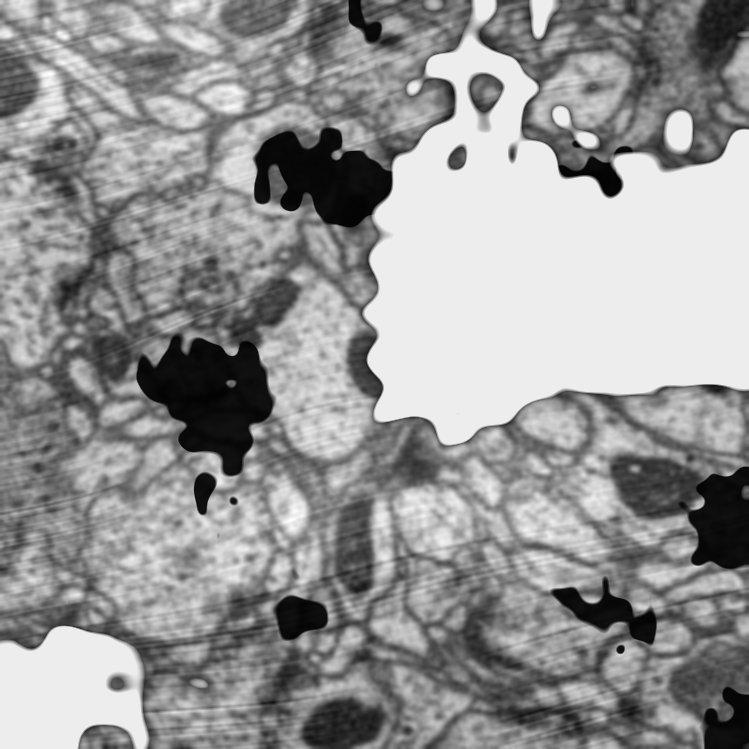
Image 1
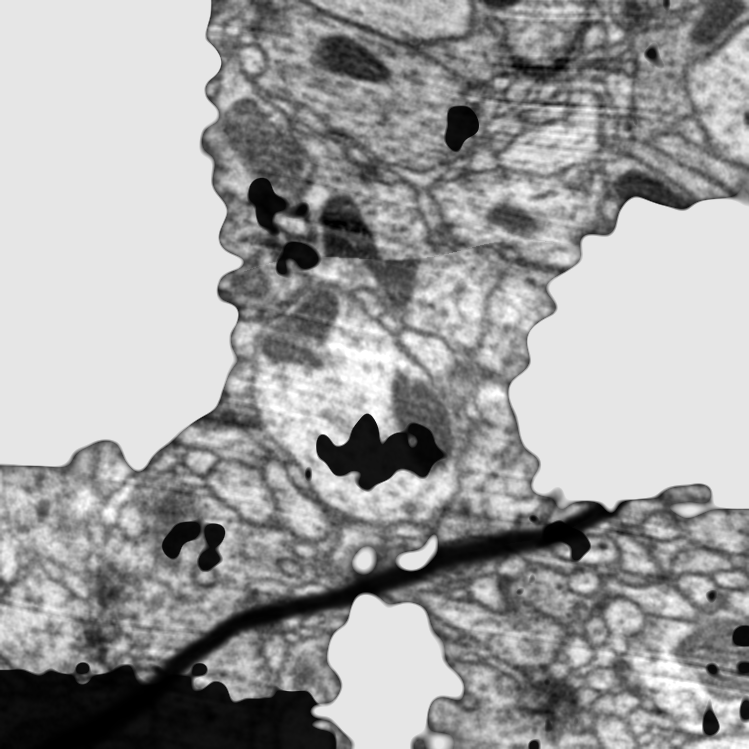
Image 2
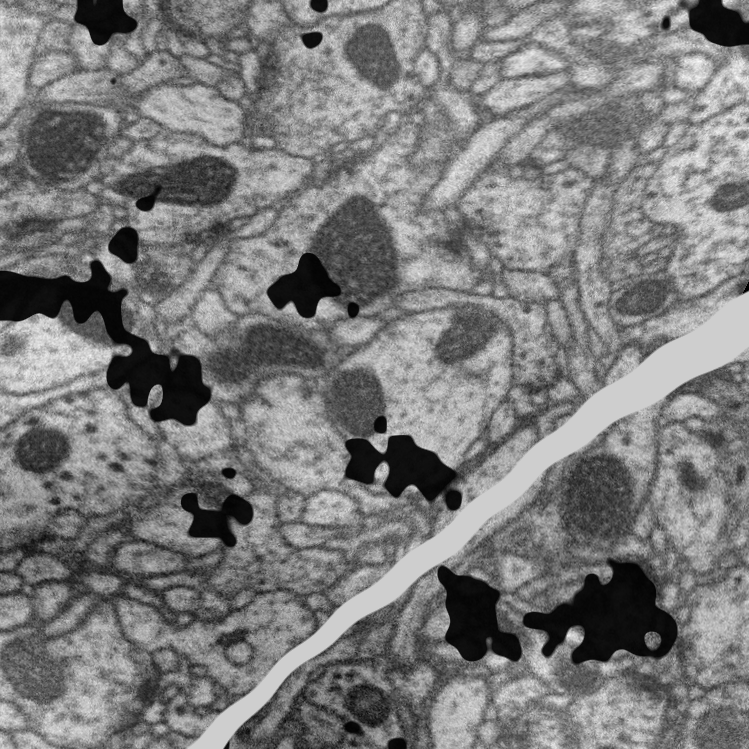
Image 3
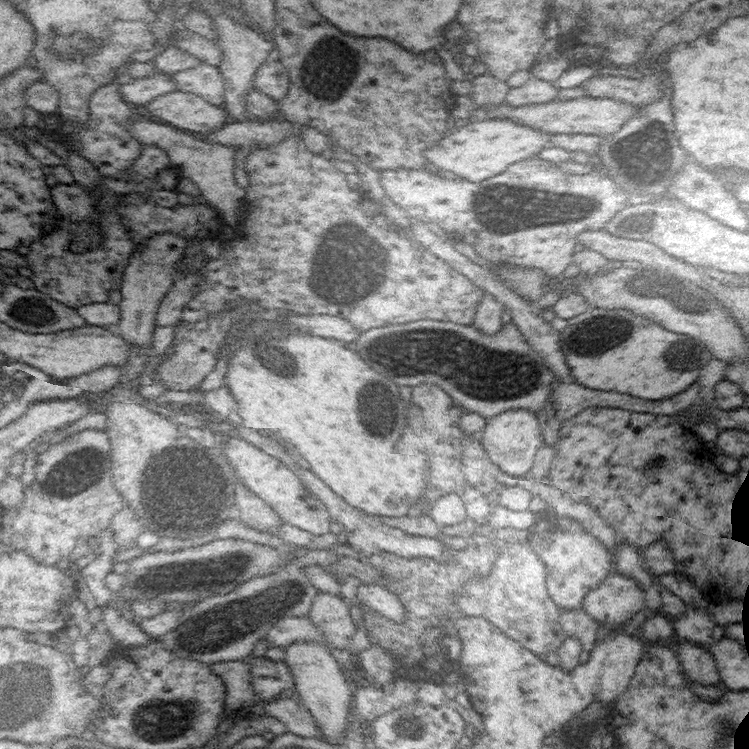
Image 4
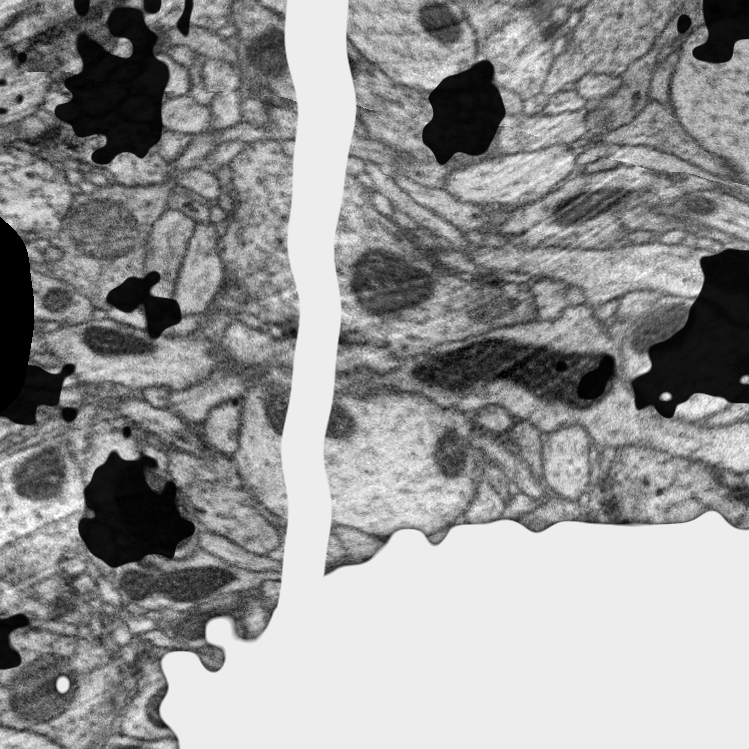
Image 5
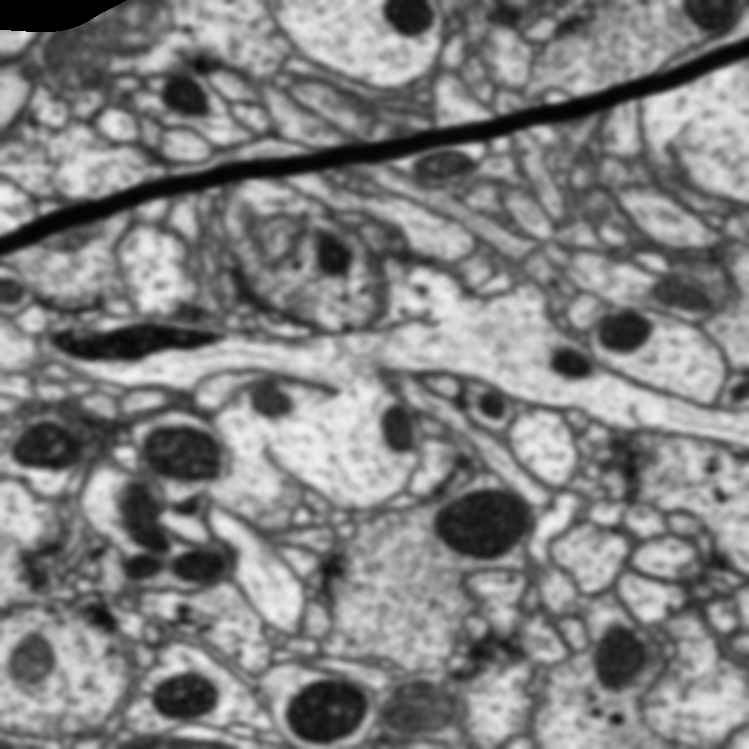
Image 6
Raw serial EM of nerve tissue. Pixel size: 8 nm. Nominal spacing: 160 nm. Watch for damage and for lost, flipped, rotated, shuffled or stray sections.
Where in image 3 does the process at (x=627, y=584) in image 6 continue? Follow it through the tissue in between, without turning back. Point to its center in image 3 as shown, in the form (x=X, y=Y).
(x=276, y=622)

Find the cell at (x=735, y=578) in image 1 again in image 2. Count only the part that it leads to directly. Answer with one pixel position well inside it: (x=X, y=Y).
(x=704, y=562)

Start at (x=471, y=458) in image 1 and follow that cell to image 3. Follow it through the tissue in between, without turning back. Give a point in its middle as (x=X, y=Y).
(x=257, y=561)

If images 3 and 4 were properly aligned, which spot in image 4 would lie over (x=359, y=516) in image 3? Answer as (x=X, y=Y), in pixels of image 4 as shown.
(x=420, y=532)

